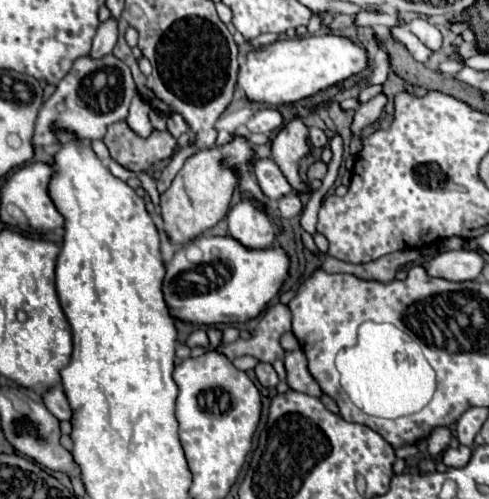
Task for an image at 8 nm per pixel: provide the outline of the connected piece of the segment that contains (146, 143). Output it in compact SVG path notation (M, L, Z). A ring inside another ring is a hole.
M118 121L108 127L104 135L104 143L112 155L124 169L134 173L146 171L154 163L160 163L174 155L176 151L176 137L164 129L154 129L150 137L136 135L126 121Z

